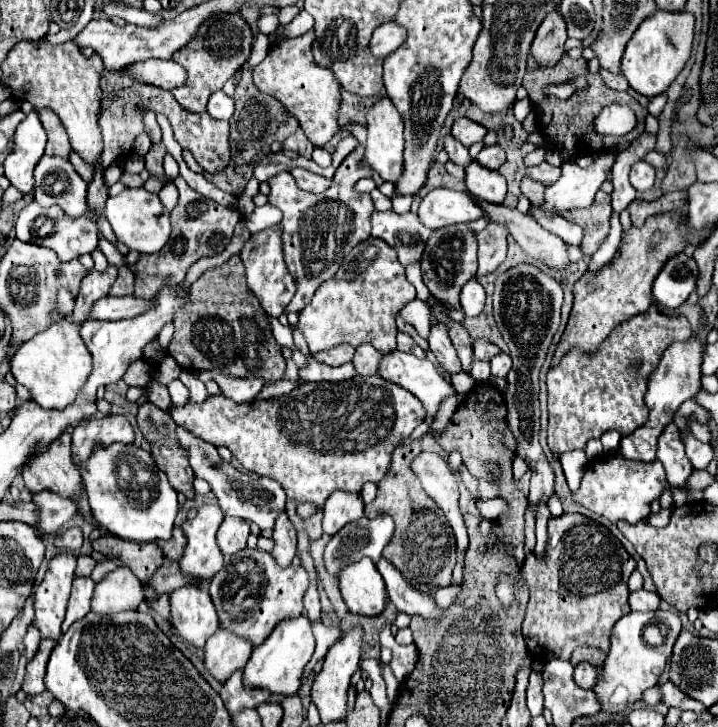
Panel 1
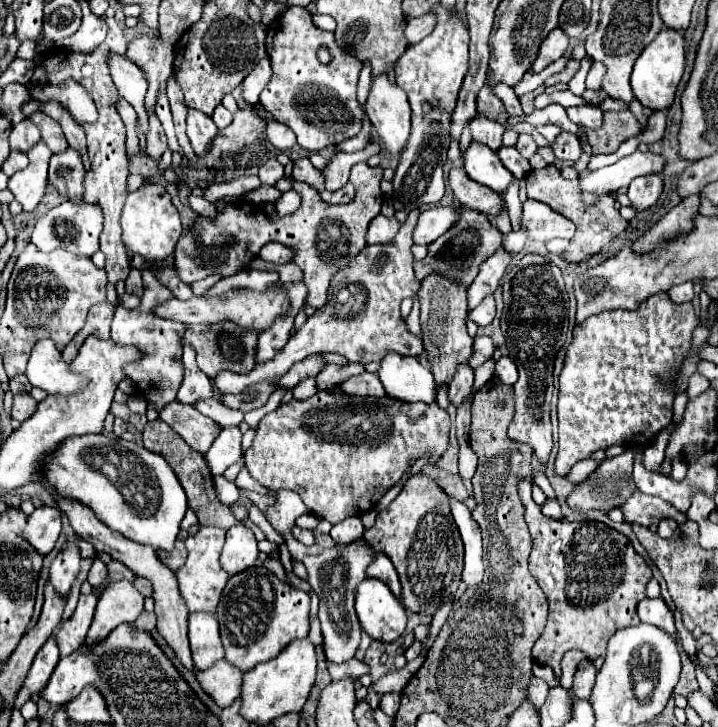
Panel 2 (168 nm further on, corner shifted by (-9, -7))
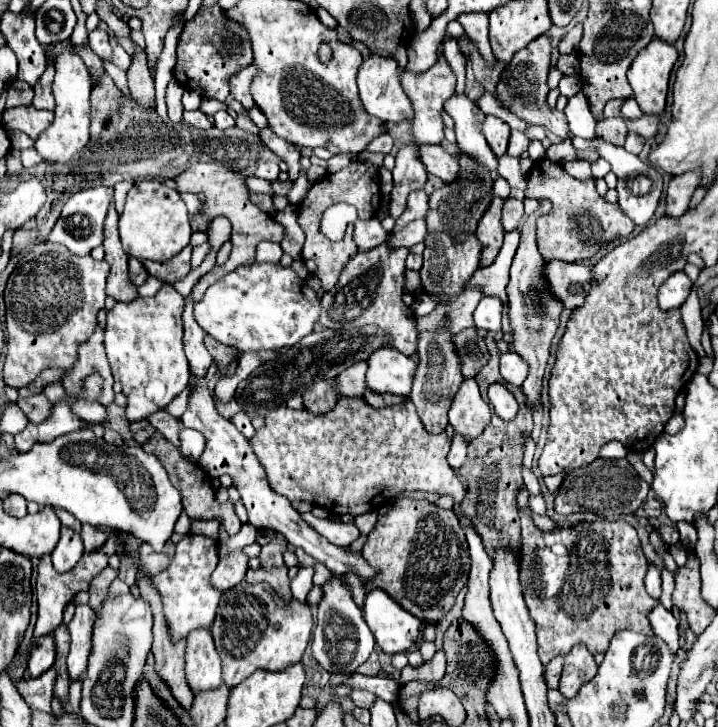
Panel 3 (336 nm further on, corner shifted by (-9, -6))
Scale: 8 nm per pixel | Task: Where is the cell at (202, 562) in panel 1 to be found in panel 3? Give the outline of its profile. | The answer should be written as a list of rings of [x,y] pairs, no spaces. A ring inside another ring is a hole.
[[[188,534],[176,544],[176,556],[164,572],[154,576],[154,586],[162,592],[164,602],[164,616],[172,636],[176,640],[186,638],[194,628],[208,628],[214,622],[216,608],[220,602],[222,592],[212,586],[210,576],[218,564],[218,540],[202,536],[202,534]]]

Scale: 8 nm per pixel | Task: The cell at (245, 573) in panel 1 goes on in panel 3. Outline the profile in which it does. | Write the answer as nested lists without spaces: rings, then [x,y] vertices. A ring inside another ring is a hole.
[[[246,580],[222,594],[212,624],[214,644],[222,658],[222,682],[234,688],[246,680],[256,668],[282,670],[286,664],[298,662],[312,634],[312,612],[306,602],[296,598],[284,600],[276,596],[266,582],[248,584]]]

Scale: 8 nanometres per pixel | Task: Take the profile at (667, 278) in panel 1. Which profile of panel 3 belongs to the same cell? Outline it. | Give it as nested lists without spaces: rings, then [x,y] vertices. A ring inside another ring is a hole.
[[[676,272],[658,290],[658,304],[660,304],[660,308],[662,310],[680,308],[684,304],[684,300],[688,298],[690,288],[692,288],[690,278],[684,272]]]

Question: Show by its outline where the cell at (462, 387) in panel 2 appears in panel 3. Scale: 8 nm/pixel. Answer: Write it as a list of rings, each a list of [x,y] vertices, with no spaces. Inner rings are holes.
[[[466,378],[458,392],[454,394],[448,420],[454,426],[454,430],[464,436],[466,442],[472,436],[482,434],[482,430],[490,422],[490,408],[482,400],[474,378]]]

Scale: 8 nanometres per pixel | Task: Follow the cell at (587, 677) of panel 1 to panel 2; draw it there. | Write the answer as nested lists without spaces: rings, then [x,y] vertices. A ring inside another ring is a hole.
[[[590,659],[582,661],[574,673],[574,683],[572,683],[574,695],[578,699],[588,699],[594,687],[594,679],[596,679],[596,667],[592,665]]]

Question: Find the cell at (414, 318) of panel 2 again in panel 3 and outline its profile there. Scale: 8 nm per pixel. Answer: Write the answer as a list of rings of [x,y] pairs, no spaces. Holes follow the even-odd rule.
[[[406,270],[406,290],[412,296],[418,296],[418,292],[420,292],[420,274],[418,272]]]

